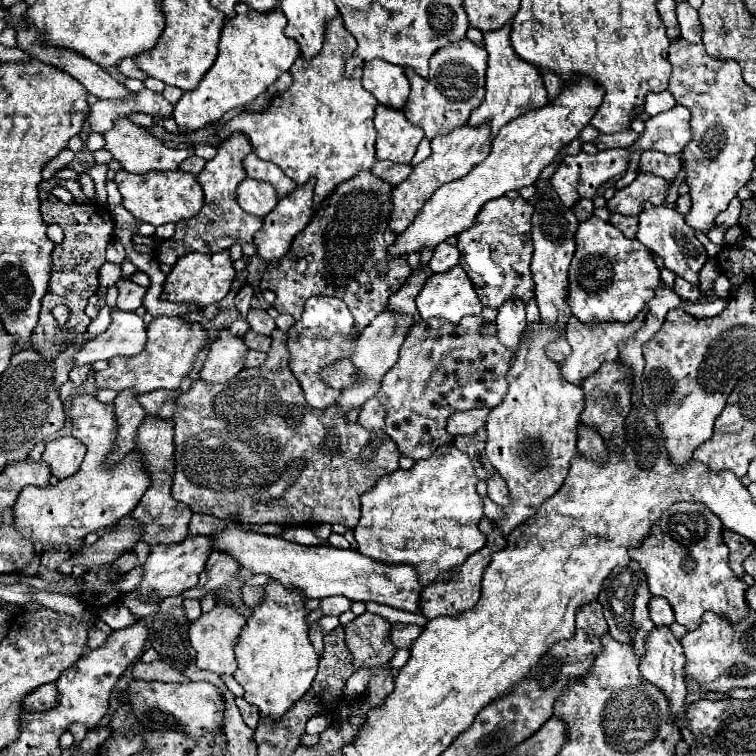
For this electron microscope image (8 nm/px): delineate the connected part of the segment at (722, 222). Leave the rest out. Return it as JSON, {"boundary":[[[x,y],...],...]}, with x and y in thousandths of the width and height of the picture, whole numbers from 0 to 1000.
{"boundary":[[[971,262],[966,267],[966,272],[947,286],[947,291],[944,291],[947,302],[968,302],[968,299],[974,299],[976,296],[976,286],[979,286],[979,265]]]}

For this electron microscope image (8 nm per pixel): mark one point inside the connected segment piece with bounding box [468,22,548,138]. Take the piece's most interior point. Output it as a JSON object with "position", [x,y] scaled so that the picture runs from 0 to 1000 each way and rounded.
{"position":[679,114]}

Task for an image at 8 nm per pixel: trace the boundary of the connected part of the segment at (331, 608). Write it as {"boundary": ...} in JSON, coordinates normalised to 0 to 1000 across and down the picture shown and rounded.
{"boundary":[[[437,788],[437,791],[429,791],[423,799],[429,812],[434,812],[434,815],[450,815],[452,810],[463,807],[463,802],[466,802],[466,794],[455,791],[455,788]]]}

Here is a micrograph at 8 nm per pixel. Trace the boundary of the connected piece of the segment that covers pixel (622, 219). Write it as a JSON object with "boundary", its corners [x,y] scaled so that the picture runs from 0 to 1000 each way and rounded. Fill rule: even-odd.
{"boundary":[[[810,283],[804,291],[810,299],[815,299],[828,315],[841,315],[844,307],[844,294],[836,286],[823,286],[823,283]]]}

